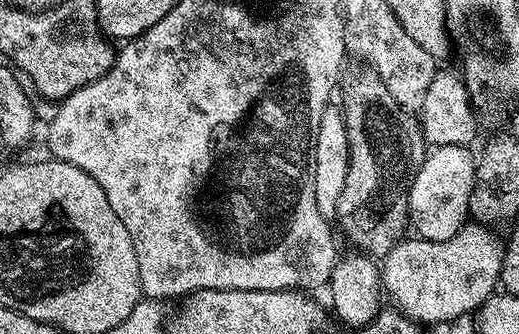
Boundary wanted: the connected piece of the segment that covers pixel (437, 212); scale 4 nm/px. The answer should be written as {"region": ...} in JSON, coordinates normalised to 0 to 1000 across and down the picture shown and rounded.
{"region":[[[898,434],[834,443],[796,521],[786,566],[788,671],[807,713],[865,719],[900,665],[906,590],[917,551],[917,470],[906,449]]]}

